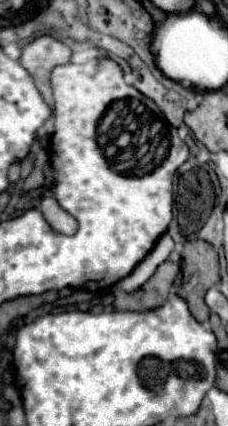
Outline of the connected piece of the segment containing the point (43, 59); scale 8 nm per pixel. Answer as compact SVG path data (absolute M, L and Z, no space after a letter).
M42 35L22 49L20 63L32 75L36 87L40 89L50 107L54 107L50 91L50 73L56 65L66 65L70 61L70 55L70 47L66 47L50 35Z

